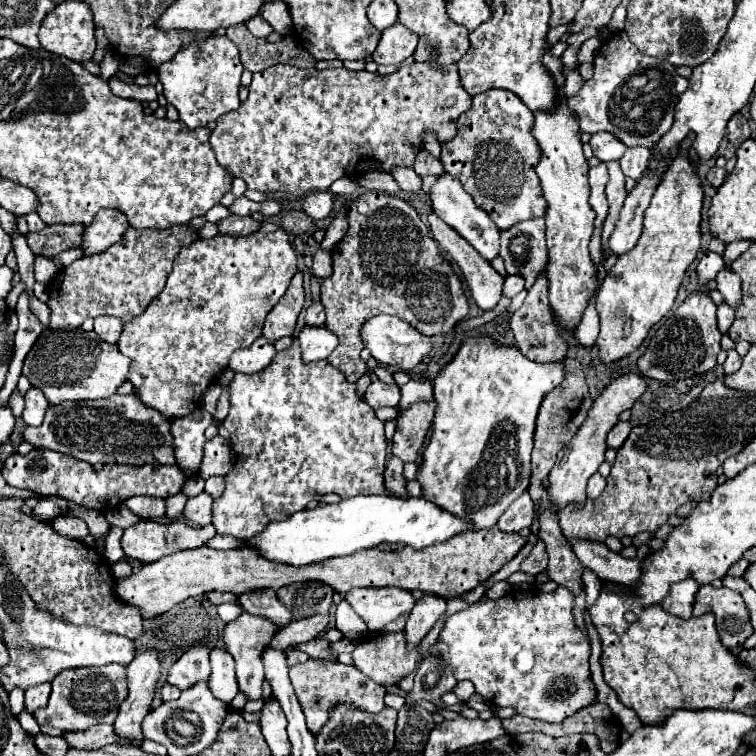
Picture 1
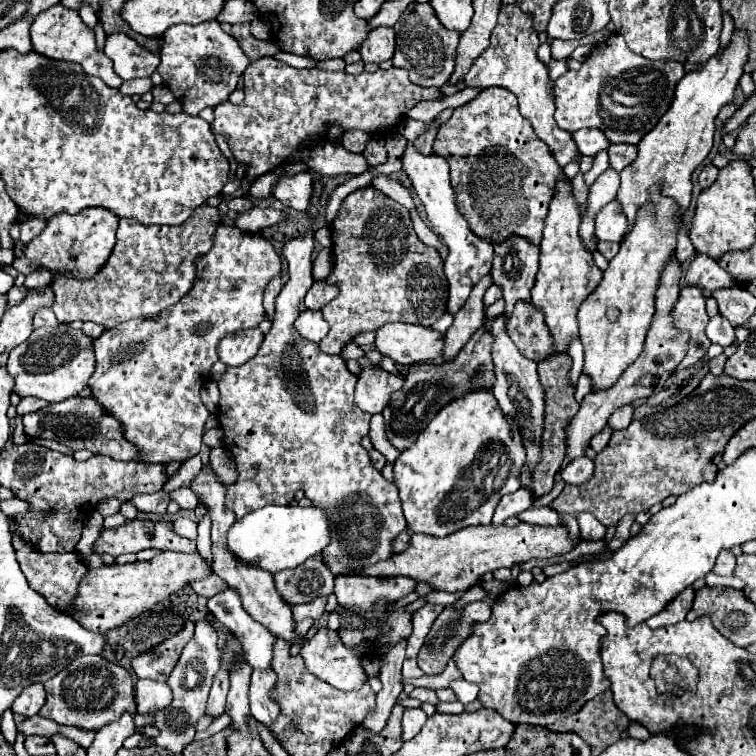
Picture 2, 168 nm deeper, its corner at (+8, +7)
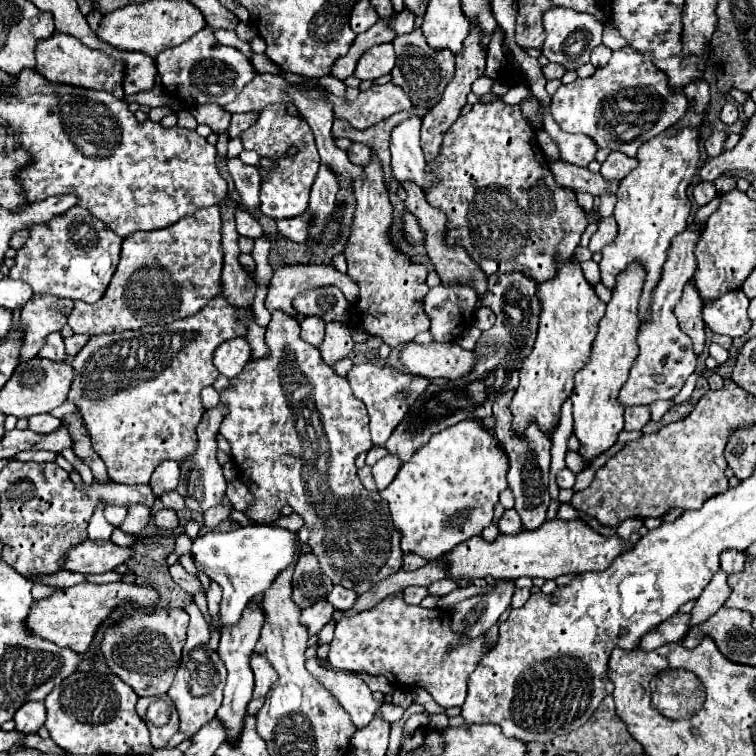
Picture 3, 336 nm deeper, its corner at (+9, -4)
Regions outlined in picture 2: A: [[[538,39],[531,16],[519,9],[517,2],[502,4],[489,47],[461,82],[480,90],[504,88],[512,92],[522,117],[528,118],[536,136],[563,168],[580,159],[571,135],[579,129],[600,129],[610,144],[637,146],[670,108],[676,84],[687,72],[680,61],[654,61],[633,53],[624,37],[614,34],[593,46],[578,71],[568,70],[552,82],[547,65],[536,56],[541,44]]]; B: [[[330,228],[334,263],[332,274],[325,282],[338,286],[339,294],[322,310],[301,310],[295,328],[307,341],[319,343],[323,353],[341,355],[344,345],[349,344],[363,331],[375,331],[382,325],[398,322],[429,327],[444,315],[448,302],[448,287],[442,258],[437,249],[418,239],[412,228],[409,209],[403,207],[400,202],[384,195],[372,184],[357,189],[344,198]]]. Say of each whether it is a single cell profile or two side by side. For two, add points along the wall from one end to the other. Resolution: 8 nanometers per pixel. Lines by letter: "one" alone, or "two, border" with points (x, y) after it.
A: two, border (553, 82), (552, 96), (555, 107), (553, 119), (562, 129), (570, 134)
B: two, border (321, 310), (328, 330), (325, 337), (319, 343)

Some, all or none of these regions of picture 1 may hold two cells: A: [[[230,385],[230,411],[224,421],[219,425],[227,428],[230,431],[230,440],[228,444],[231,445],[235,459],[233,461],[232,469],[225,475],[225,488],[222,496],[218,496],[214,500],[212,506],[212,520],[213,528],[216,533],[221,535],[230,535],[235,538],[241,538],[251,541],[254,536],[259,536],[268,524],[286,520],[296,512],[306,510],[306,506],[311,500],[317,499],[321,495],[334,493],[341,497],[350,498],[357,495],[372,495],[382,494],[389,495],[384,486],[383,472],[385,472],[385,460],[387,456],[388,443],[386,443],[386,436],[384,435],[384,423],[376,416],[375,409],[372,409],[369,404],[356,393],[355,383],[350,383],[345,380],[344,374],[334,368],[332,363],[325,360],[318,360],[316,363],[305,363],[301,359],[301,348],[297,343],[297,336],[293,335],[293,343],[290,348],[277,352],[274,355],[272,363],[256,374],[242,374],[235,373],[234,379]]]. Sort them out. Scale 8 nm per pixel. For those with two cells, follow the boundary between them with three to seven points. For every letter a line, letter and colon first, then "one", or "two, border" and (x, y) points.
A: one

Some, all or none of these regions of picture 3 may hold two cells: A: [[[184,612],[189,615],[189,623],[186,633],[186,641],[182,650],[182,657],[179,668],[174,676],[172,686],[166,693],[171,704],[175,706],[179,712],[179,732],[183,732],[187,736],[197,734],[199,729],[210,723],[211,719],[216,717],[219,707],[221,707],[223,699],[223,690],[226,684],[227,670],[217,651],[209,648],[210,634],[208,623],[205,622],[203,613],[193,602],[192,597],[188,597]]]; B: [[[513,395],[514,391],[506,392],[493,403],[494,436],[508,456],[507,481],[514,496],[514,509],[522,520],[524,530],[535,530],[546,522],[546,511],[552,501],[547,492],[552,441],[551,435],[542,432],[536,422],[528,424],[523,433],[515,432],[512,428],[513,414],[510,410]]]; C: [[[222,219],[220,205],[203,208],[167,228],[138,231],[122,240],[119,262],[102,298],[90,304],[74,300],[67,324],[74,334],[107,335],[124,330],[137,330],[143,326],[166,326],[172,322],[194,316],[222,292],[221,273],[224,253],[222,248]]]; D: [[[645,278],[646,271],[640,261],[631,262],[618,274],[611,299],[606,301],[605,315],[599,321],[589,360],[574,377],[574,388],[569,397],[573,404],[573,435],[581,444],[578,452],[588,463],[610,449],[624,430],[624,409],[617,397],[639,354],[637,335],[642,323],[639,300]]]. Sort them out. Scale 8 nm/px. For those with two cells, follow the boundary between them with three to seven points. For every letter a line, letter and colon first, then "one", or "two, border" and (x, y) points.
A: one
B: one
C: one
D: one

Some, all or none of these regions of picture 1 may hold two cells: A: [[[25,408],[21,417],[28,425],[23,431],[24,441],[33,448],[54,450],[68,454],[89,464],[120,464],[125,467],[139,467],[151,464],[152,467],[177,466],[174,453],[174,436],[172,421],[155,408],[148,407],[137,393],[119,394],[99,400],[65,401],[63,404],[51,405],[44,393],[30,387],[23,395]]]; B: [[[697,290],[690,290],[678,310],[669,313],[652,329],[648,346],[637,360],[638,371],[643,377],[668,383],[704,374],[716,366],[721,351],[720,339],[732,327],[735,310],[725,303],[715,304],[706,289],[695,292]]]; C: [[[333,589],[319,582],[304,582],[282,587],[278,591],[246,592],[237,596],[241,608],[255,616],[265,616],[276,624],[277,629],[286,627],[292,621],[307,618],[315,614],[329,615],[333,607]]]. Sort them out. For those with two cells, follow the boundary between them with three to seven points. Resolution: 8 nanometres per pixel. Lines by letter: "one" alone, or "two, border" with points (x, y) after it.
A: two, border (51, 405), (45, 411), (39, 425), (28, 427)
B: two, border (717, 305), (717, 327), (722, 333)
C: two, border (276, 591), (275, 596), (287, 609), (293, 620)

